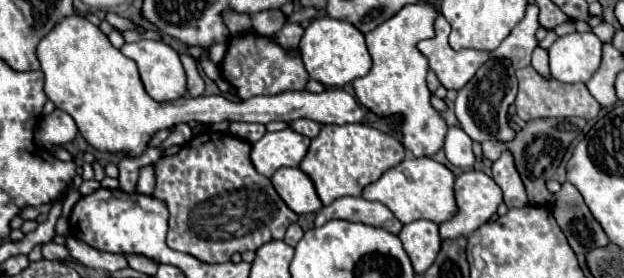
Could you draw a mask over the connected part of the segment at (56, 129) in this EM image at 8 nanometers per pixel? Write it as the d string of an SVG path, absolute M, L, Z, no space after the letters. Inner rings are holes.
M54 110L50 116L42 118L42 122L36 128L36 142L42 148L50 146L62 146L78 134L78 126L70 114L64 110Z

